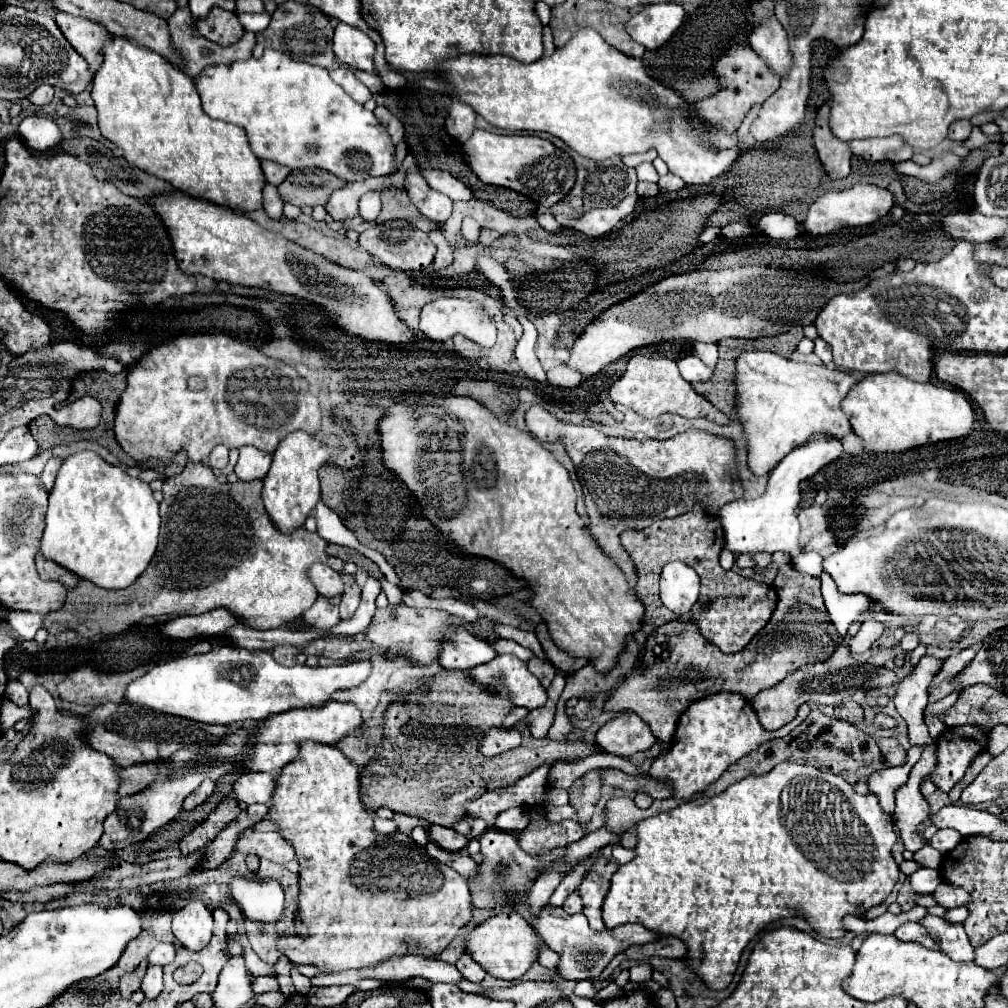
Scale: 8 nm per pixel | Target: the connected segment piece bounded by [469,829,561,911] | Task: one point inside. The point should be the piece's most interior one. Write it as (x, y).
(506, 868)

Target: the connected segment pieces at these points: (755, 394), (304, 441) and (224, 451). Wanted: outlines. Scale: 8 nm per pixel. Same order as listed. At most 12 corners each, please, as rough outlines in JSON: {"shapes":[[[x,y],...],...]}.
{"shapes":[[[771,351],[737,359],[749,467],[843,439],[865,375]],[[289,433],[263,479],[265,509],[283,533],[317,505],[319,475],[343,453],[339,435],[321,443]],[[217,445],[209,455],[209,465],[225,469],[229,465],[229,449]]]}

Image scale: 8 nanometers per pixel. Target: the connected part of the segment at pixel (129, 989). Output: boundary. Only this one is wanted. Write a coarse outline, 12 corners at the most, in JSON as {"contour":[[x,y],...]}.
{"contour":[[137,967],[121,977],[119,989],[125,999],[139,989],[145,971]]}

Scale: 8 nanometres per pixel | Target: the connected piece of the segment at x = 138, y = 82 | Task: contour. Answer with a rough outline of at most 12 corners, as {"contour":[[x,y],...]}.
{"contour":[[127,37],[103,43],[101,135],[177,191],[243,211],[265,177],[245,131]]}

